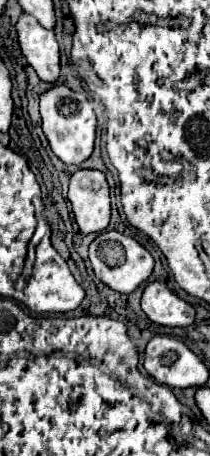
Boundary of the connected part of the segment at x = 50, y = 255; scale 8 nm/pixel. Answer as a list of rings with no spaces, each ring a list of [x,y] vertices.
[[[49,230],[43,240],[37,244],[33,274],[27,280],[27,288],[17,294],[17,300],[23,302],[33,314],[59,314],[59,312],[73,312],[83,302],[83,298],[85,298],[85,290],[73,278],[65,258],[53,248]]]

